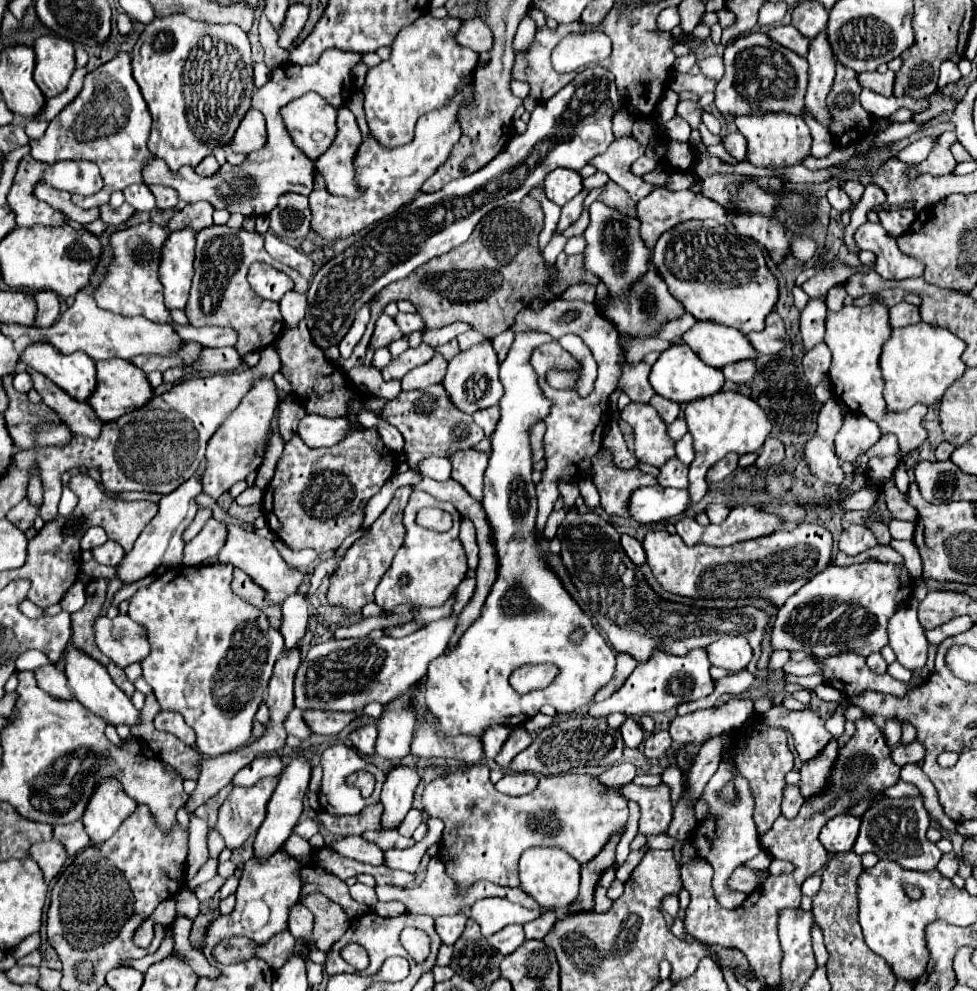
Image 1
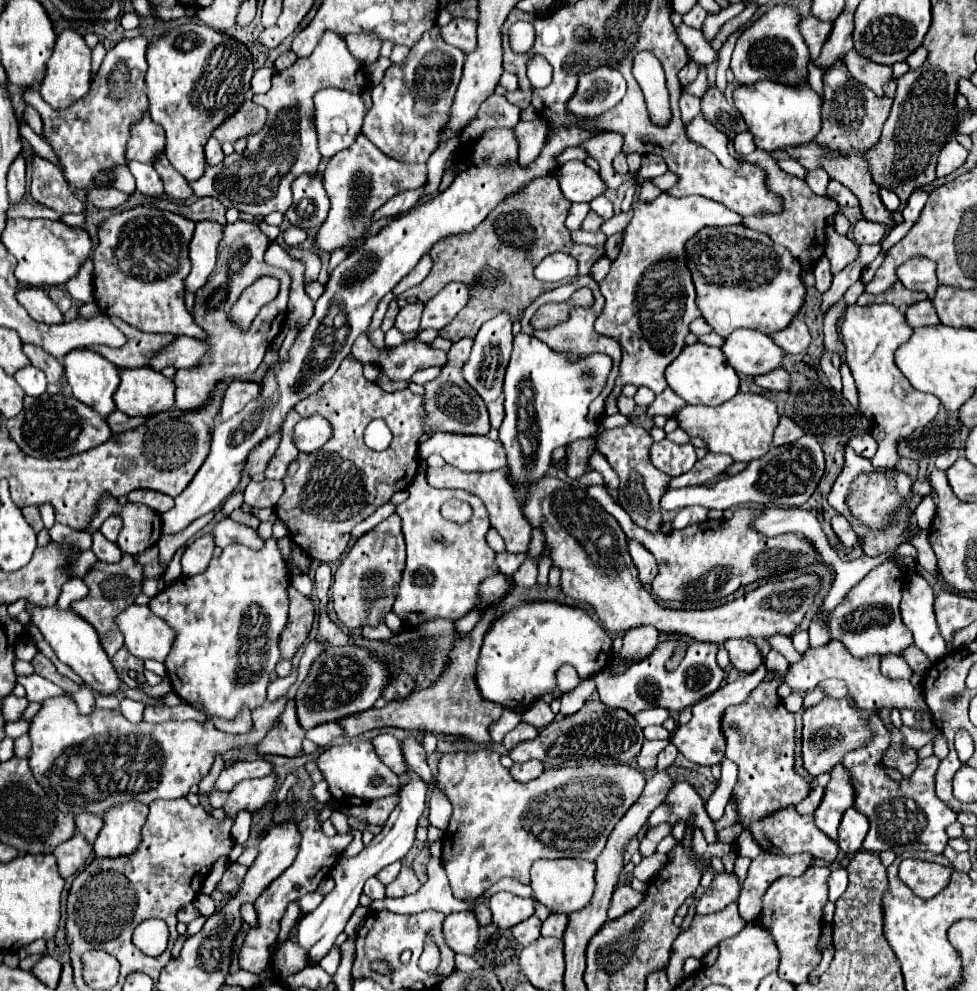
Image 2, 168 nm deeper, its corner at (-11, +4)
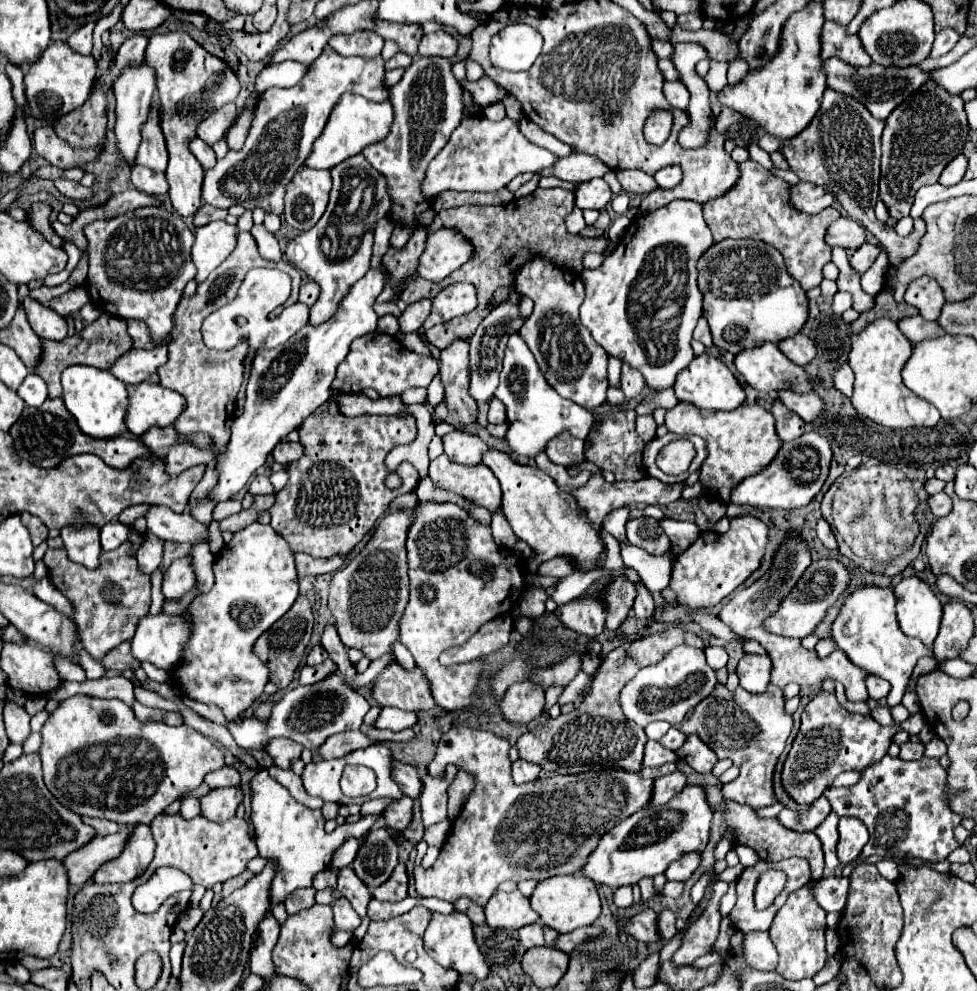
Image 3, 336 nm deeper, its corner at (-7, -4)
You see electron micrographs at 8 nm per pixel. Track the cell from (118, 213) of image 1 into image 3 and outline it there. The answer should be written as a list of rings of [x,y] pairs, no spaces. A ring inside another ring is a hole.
[[[60,177],[60,179],[54,181],[54,185],[56,185],[56,189],[58,189],[62,195],[66,195],[66,197],[70,197],[70,199],[90,199],[90,197],[92,197],[92,189],[80,185],[78,181],[70,181],[70,179]]]

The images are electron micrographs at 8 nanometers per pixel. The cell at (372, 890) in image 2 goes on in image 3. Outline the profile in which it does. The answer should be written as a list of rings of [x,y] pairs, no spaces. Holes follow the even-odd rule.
[[[352,867],[338,869],[338,893],[344,895],[352,903],[354,911],[362,919],[362,924],[354,931],[354,938],[359,943],[365,936],[371,922],[368,919],[368,915],[366,915],[366,905],[368,905],[372,893],[366,889],[366,885],[362,885],[362,881],[356,877],[356,873],[352,871]]]

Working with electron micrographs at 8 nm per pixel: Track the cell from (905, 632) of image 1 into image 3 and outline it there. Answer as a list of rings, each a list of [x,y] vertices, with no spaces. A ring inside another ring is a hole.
[[[912,575],[894,585],[894,597],[900,629],[908,637],[916,637],[924,645],[932,647],[942,619],[942,601],[934,587]]]

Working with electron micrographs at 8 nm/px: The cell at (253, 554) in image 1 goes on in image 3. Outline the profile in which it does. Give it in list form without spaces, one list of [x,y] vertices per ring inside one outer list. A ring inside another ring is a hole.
[[[152,505],[144,515],[148,523],[148,531],[164,541],[176,543],[196,543],[206,537],[206,527],[192,521],[190,513],[174,513],[168,507]]]

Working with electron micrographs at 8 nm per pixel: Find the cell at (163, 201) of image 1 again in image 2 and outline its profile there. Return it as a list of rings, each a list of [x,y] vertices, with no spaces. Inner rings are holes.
[[[162,157],[162,159],[154,165],[154,169],[156,169],[158,175],[162,177],[166,197],[170,197],[170,199],[180,199],[180,201],[186,201],[186,199],[192,197],[192,189],[188,189],[186,179],[168,163],[166,157]]]

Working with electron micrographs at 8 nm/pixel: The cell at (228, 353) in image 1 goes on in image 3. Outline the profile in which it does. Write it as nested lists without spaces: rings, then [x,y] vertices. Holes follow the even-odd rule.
[[[164,345],[150,349],[150,351],[142,351],[142,349],[130,349],[126,351],[122,357],[118,357],[114,361],[114,365],[108,369],[116,379],[120,379],[126,385],[134,385],[134,383],[142,383],[148,381],[150,375],[164,365],[164,361],[168,359],[168,349]]]

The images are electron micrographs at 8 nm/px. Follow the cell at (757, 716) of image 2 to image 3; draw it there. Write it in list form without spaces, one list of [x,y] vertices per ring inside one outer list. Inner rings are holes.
[[[718,683],[714,691],[694,707],[694,713],[680,731],[698,735],[718,759],[728,757],[740,767],[740,775],[722,789],[726,799],[750,805],[752,809],[776,803],[772,793],[772,773],[792,731],[792,715],[784,711],[784,693],[780,687],[768,685],[764,693],[754,695],[742,687],[730,691],[726,685]]]

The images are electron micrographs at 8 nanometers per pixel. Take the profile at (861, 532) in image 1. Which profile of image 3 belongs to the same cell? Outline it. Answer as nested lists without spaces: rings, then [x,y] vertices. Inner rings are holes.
[[[820,519],[820,521],[818,521],[818,525],[816,525],[816,535],[818,535],[818,539],[824,543],[824,547],[828,547],[828,549],[832,549],[832,551],[838,549],[838,543],[836,543],[834,533],[832,533],[830,525],[826,523],[826,519]]]

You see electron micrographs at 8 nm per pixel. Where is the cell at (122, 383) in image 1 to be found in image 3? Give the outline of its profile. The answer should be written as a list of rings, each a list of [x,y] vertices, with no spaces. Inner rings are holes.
[[[138,383],[128,387],[130,407],[126,427],[132,435],[142,437],[152,427],[168,427],[184,411],[184,397],[156,383]]]

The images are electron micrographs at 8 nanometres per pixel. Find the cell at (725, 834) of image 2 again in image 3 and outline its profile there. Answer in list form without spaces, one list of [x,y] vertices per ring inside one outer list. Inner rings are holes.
[[[688,853],[684,855],[680,861],[674,861],[668,869],[666,869],[666,877],[668,881],[688,881],[692,877],[692,873],[696,871],[700,863],[700,855],[698,853]]]

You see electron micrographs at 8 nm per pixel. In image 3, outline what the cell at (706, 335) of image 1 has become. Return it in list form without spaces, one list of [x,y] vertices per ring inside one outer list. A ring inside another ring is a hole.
[[[774,343],[738,353],[734,365],[746,383],[762,393],[792,389],[802,395],[814,391],[804,367],[792,363]]]

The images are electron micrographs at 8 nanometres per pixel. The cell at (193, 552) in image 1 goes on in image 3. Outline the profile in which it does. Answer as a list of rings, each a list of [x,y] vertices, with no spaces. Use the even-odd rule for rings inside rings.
[[[190,557],[176,559],[164,573],[162,593],[168,601],[180,601],[194,587],[194,571],[190,567]]]

